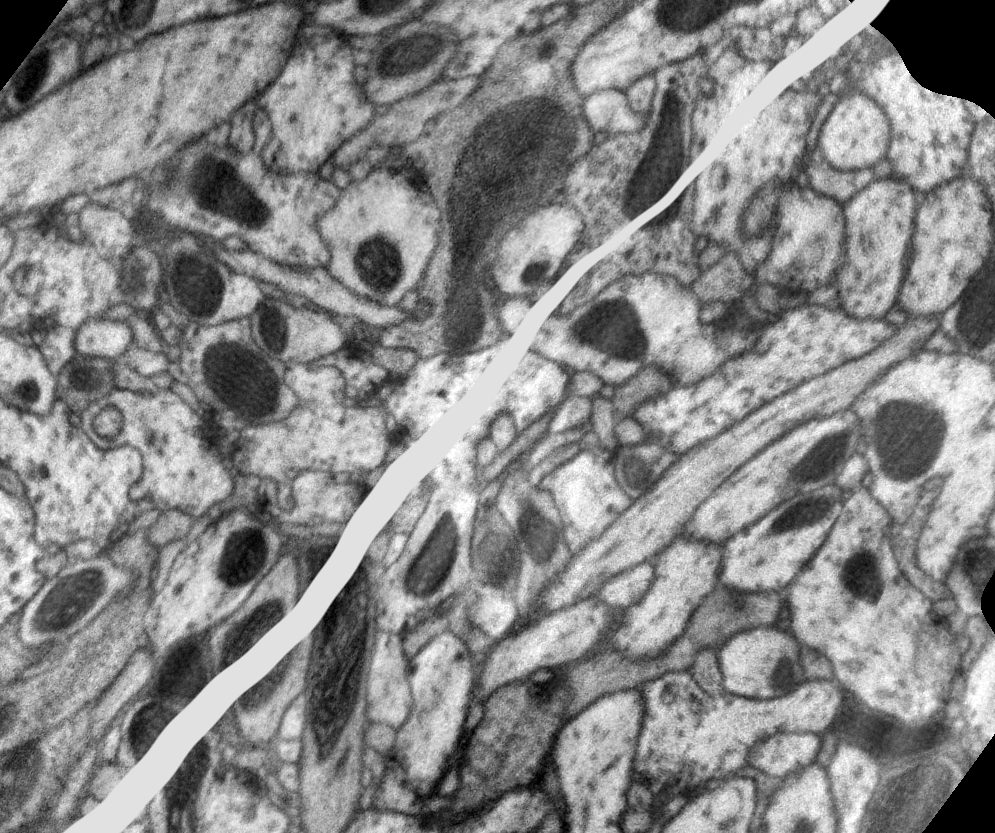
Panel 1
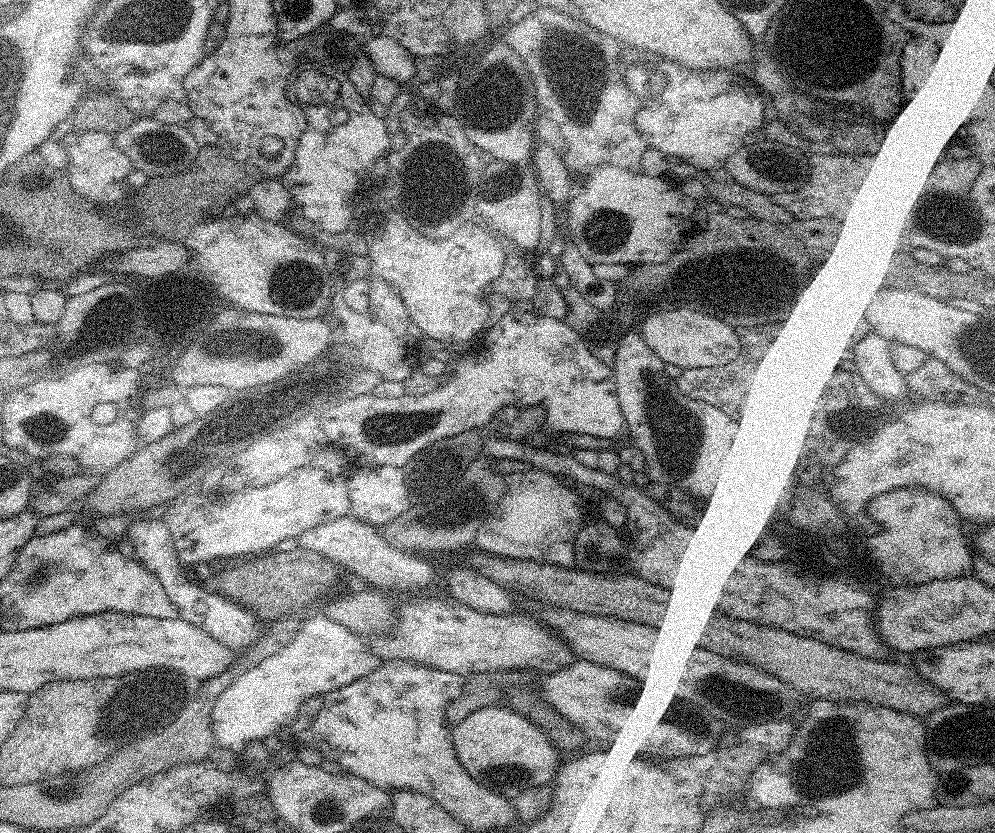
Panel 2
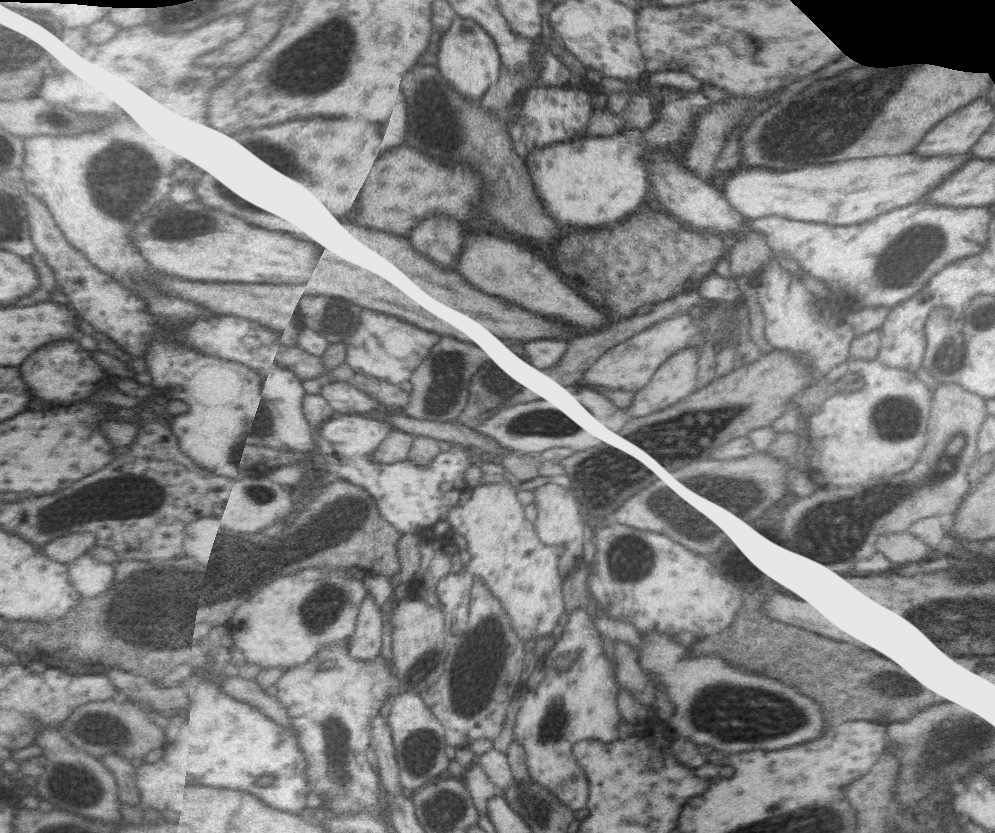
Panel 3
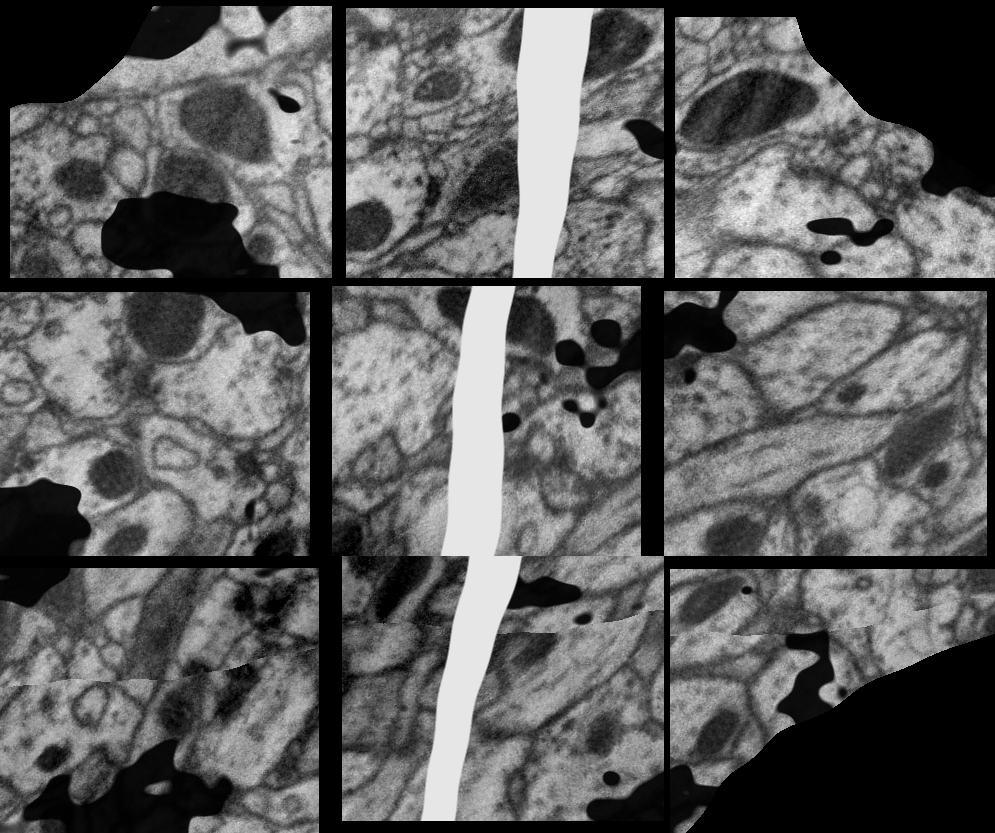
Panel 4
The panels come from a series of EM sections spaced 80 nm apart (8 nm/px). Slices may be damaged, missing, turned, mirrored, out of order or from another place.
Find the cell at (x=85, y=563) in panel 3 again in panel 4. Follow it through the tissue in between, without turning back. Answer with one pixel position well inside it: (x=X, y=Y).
(x=763, y=201)

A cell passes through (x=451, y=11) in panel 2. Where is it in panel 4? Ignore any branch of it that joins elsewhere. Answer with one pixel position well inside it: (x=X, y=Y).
(x=128, y=167)

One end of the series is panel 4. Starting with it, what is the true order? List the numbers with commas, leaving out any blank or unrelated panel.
4, 2, 1, 3

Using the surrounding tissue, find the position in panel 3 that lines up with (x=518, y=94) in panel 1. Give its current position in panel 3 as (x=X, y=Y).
(x=111, y=641)

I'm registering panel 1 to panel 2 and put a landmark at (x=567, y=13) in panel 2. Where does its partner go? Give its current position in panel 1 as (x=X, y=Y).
(x=164, y=153)

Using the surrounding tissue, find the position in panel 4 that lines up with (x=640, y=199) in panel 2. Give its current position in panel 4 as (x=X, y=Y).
(x=375, y=184)

